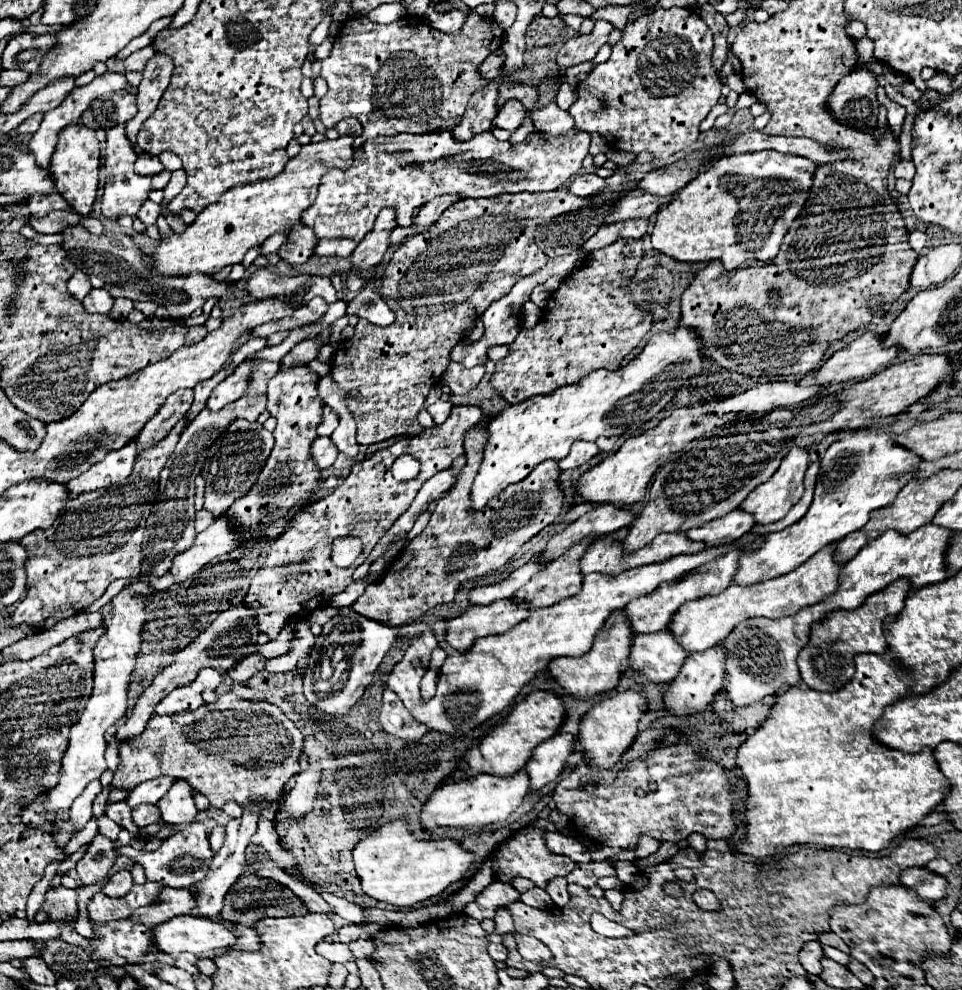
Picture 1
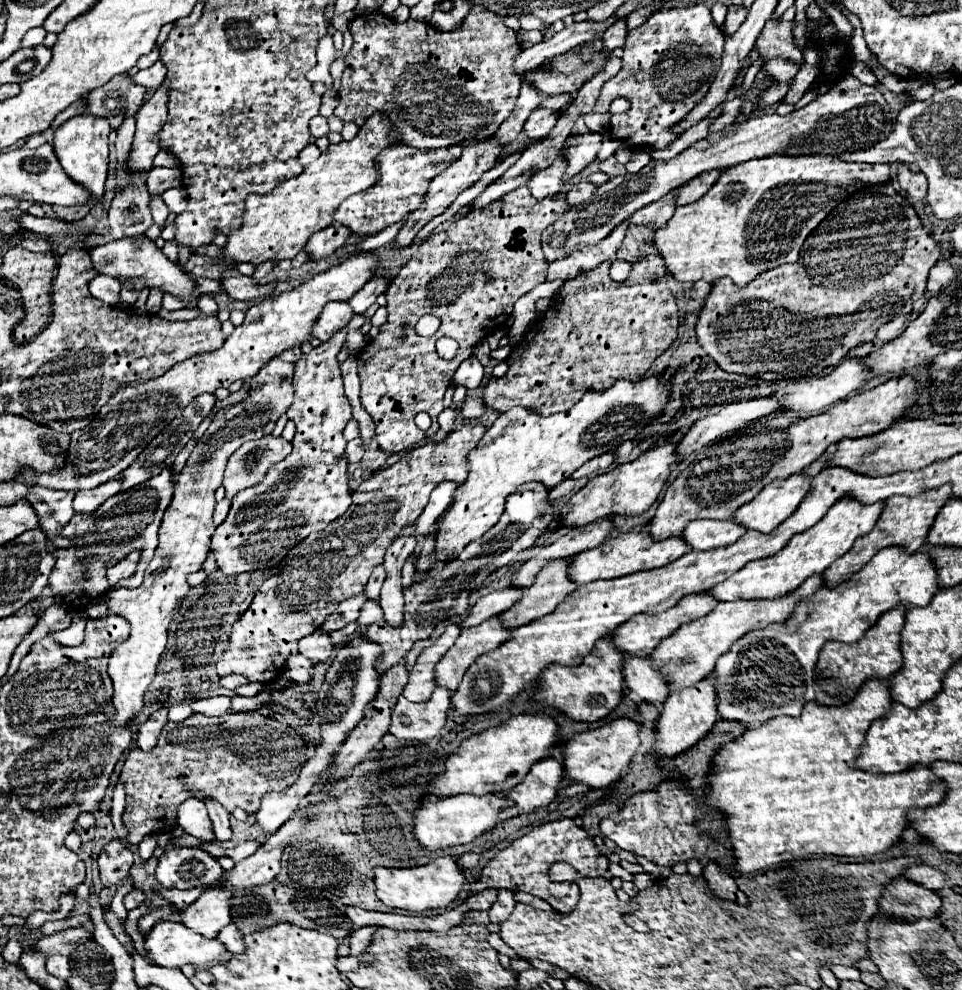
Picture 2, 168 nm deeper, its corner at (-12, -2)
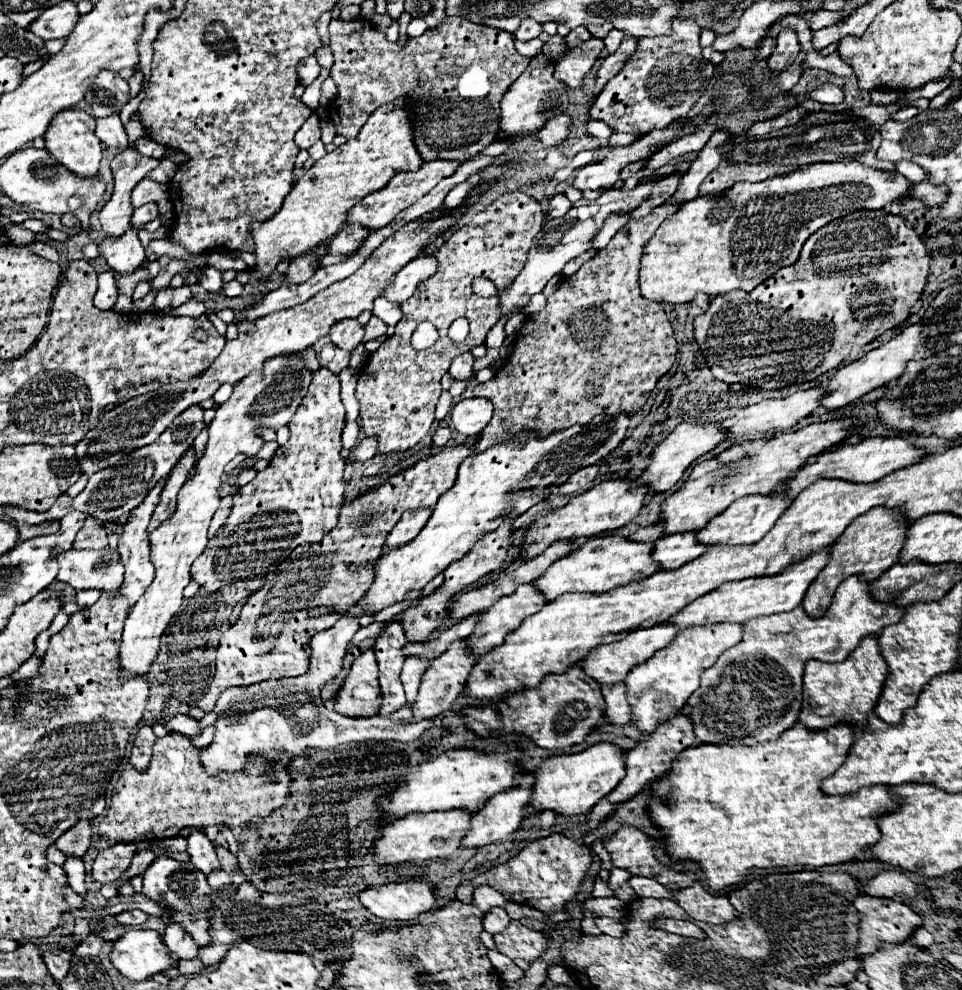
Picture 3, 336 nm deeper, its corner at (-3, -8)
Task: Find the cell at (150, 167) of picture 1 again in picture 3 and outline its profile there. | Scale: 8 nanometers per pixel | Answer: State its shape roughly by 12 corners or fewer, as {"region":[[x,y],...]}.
{"region":[[145,177],[133,189],[131,203],[145,203],[169,197],[165,183]]}

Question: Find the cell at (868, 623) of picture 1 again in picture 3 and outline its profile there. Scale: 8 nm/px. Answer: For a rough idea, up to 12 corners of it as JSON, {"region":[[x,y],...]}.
{"region":[[877,635],[809,661],[799,721],[863,731],[889,675]]}

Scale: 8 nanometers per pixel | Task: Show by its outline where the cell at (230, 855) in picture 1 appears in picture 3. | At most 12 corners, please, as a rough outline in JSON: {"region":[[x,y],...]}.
{"region":[[179,923],[167,925],[163,941],[177,959],[201,951]]}

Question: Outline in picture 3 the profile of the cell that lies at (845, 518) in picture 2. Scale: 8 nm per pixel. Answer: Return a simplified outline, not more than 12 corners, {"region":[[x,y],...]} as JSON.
{"region":[[831,545],[777,575],[729,581],[673,615],[745,623],[801,605]]}

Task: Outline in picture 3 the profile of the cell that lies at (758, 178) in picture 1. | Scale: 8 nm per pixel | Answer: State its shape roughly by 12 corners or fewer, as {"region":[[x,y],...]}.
{"region":[[813,163],[681,203],[641,295],[751,291],[819,227],[909,181]]}

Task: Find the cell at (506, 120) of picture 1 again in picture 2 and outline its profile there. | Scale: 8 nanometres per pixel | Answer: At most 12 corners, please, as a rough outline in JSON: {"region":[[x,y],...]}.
{"region":[[536,109],[524,123],[524,133],[544,139],[560,113]]}

